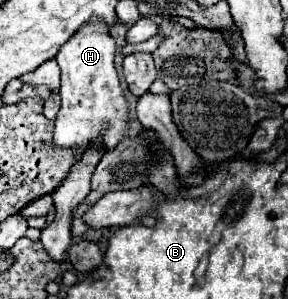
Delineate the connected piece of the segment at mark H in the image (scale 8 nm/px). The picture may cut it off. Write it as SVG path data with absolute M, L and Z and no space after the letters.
M97 16L91 18L87 24L83 24L57 52L55 60L61 68L61 110L55 118L55 134L53 142L55 146L63 148L77 148L79 156L89 150L89 142L93 138L101 138L105 148L111 150L115 148L123 134L127 132L127 100L123 96L115 66L113 66L113 56L115 56L115 40L109 34L109 26Z

